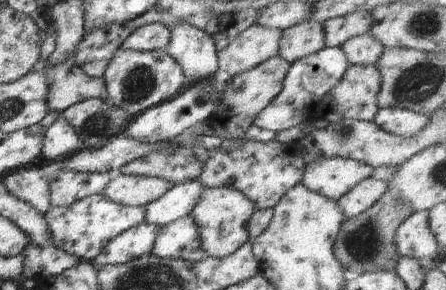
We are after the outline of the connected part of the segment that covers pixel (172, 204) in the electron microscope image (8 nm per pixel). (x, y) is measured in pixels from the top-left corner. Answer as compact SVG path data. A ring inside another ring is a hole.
M189 180L175 184L159 199L145 206L144 222L154 226L164 226L176 219L189 216L201 192L207 188L199 180Z

